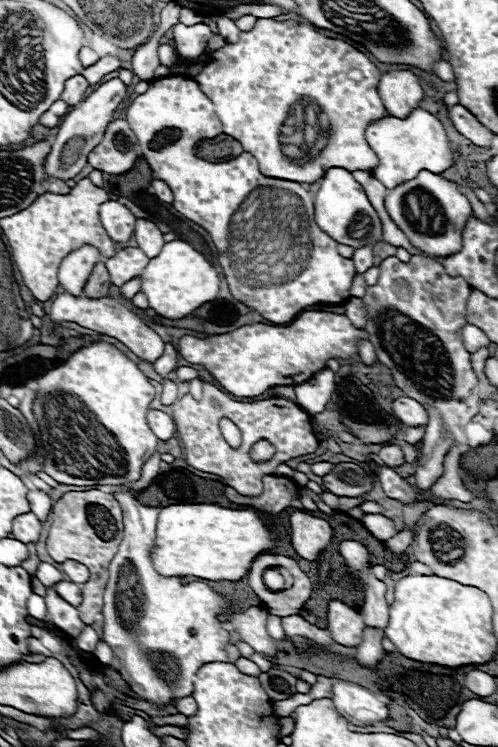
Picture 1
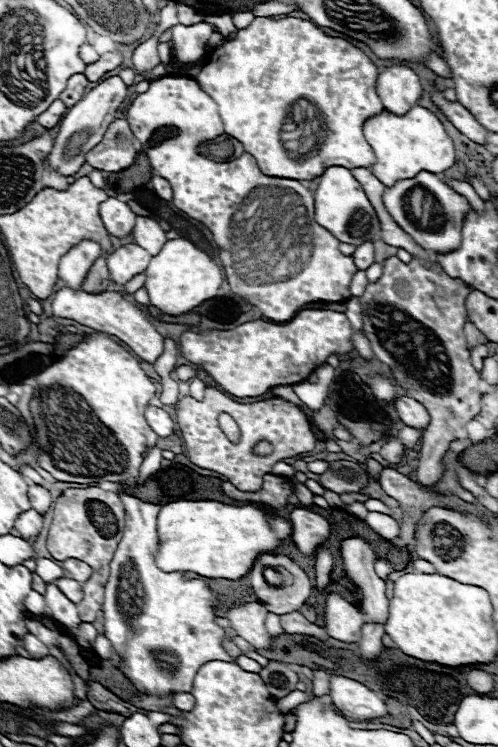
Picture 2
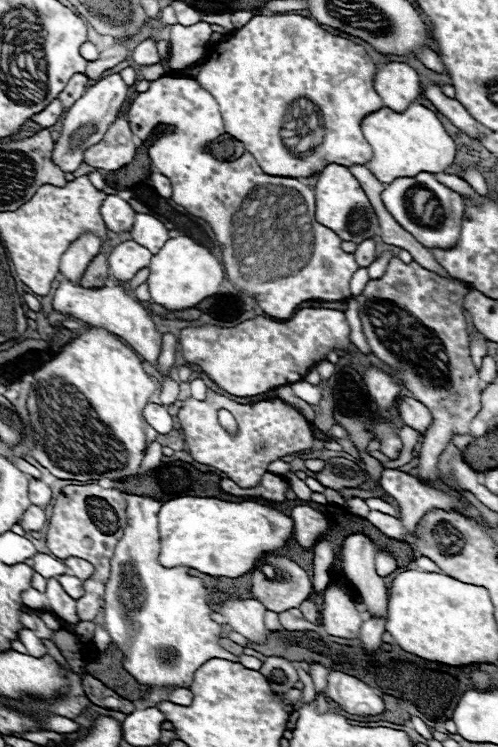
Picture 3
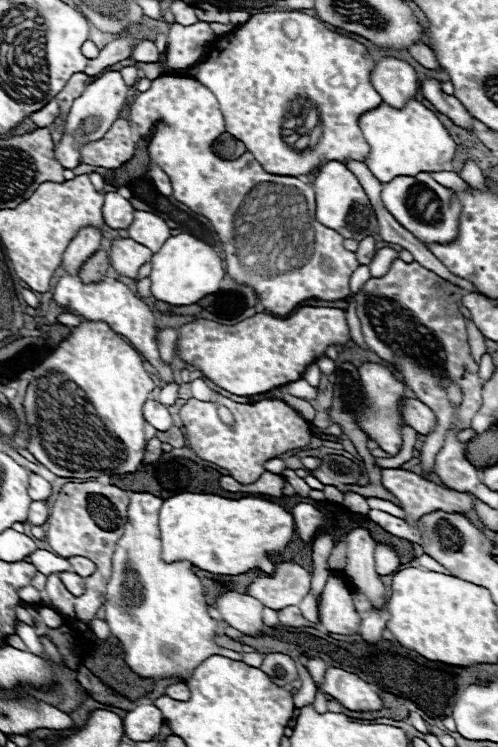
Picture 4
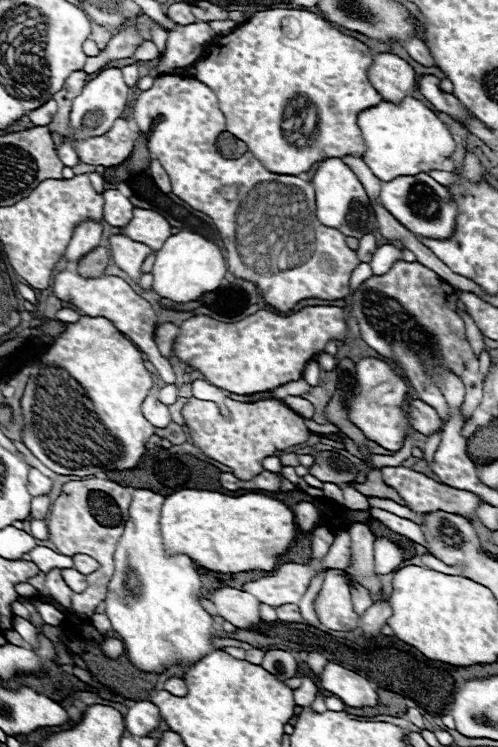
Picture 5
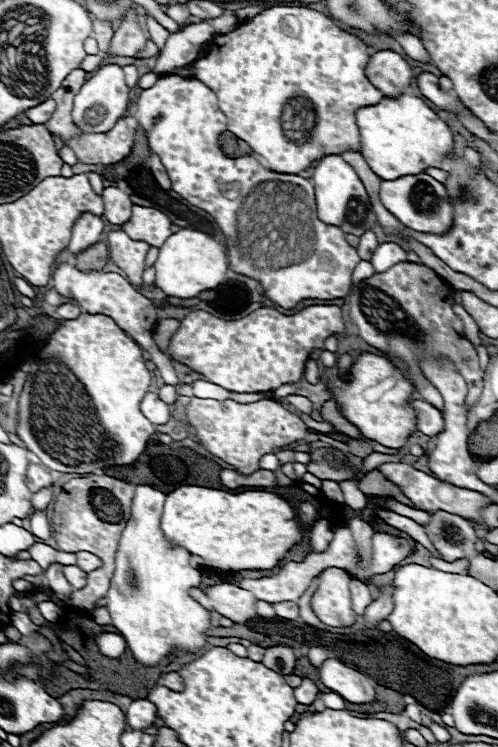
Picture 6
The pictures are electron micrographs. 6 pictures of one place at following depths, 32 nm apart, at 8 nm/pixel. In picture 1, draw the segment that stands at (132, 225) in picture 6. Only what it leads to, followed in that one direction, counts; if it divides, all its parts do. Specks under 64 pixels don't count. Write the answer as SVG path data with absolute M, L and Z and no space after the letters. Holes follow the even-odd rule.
M146 218L136 220L134 240L136 240L138 248L142 248L150 258L158 256L158 252L164 246L164 234L160 232L160 228L152 220L146 220Z

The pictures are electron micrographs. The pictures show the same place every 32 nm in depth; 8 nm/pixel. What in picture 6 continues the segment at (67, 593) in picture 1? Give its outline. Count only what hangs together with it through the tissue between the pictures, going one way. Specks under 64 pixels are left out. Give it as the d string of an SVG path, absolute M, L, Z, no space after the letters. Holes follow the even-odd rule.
M76 564L64 566L64 576L68 578L68 582L72 584L74 590L80 590L86 586L86 572L82 572L82 568L78 568Z

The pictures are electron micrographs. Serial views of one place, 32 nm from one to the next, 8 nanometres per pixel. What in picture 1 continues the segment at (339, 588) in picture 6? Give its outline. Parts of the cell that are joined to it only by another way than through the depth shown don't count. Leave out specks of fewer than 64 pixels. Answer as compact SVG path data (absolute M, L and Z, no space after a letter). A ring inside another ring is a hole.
M332 598L328 602L328 632L332 638L344 646L358 646L362 642L362 630L364 620L358 610L344 604L338 598Z

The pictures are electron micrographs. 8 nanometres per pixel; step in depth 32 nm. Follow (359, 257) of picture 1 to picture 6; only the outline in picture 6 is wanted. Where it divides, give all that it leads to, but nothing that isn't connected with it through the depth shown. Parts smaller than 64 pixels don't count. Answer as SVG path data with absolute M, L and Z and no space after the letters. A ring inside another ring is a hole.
M370 230L370 232L364 232L364 234L360 236L358 256L360 256L362 260L370 260L370 258L372 258L372 254L374 254L374 250L376 250L376 246L378 246L376 234L374 234L372 230Z

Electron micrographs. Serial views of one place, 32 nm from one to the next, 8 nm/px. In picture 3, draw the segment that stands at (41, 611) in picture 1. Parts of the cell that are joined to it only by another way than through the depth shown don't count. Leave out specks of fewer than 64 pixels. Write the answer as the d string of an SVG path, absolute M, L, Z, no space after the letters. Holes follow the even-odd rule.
M28 588L26 592L22 592L22 600L24 600L24 604L28 606L28 608L32 608L32 610L44 610L46 608L46 604L48 604L48 600L46 600L46 596L42 594L42 592L38 592L38 590L34 590L34 588Z

